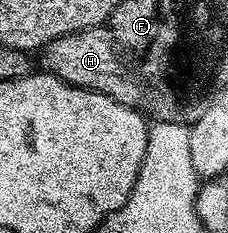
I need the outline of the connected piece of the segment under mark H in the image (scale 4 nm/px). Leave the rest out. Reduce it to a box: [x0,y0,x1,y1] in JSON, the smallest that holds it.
[43,25,142,107]

